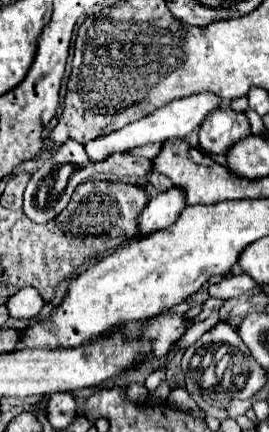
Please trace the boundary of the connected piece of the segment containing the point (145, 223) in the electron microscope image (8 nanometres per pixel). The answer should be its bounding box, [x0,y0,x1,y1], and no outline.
[135,186,187,238]

